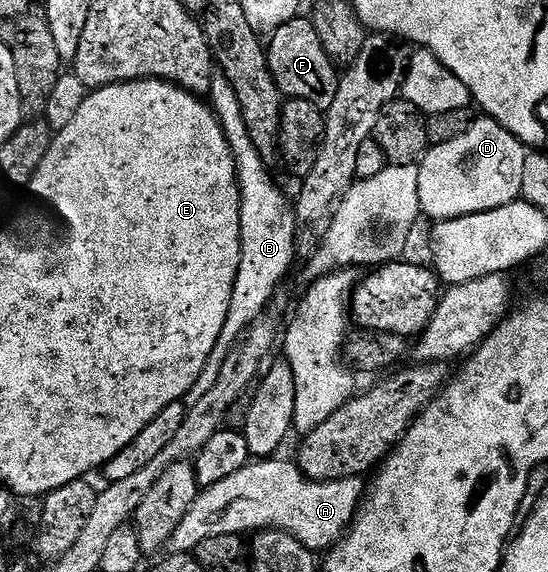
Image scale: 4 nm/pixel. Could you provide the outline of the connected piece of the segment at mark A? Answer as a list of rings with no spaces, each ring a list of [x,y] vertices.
[[[258,459],[246,465],[236,475],[228,475],[215,485],[199,492],[191,509],[170,537],[170,553],[193,554],[194,548],[212,535],[246,535],[251,531],[271,527],[291,533],[313,551],[329,551],[342,540],[354,524],[354,514],[364,500],[362,477],[347,481],[312,481],[303,475],[293,460]]]

